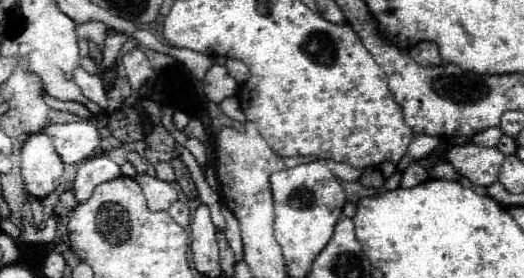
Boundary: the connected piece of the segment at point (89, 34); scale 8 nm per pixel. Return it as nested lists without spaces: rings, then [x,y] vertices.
[[[99,21],[77,24],[77,28],[75,28],[75,30],[77,32],[77,36],[79,36],[78,44],[80,55],[87,56],[88,46],[90,43],[103,46],[107,29],[107,26]]]

